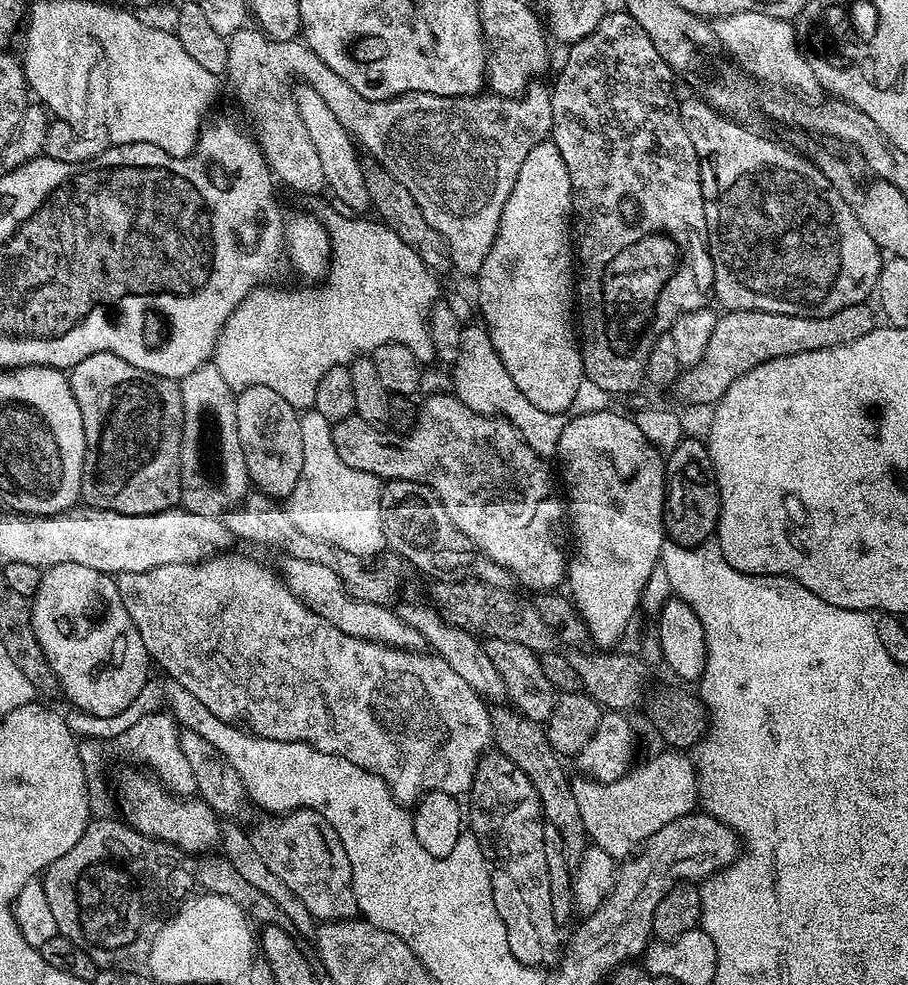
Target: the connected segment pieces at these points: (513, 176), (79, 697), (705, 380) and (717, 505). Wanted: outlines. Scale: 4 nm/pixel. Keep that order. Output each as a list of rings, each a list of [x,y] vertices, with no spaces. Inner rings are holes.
[[[245,26],[239,28],[234,35],[227,37],[228,41],[228,70],[226,80],[232,83],[232,88],[236,91],[236,96],[240,99],[240,104],[244,107],[246,115],[252,119],[254,135],[257,143],[264,152],[264,157],[268,163],[268,169],[271,170],[273,177],[281,185],[285,184],[288,188],[293,188],[296,192],[324,192],[326,185],[324,183],[324,175],[322,174],[322,165],[318,158],[317,152],[314,150],[314,142],[310,142],[310,137],[306,131],[306,126],[302,123],[302,118],[298,114],[298,106],[293,89],[288,89],[288,72],[292,76],[297,76],[297,81],[309,84],[314,90],[318,90],[318,94],[322,94],[322,98],[326,98],[326,102],[333,106],[338,106],[338,115],[342,126],[348,131],[349,136],[353,137],[355,143],[361,149],[364,148],[373,156],[375,163],[381,168],[385,168],[394,179],[402,184],[406,190],[410,190],[410,194],[414,198],[414,202],[418,202],[418,206],[422,210],[422,214],[426,218],[426,222],[430,222],[430,226],[434,226],[434,230],[438,230],[438,234],[442,234],[448,242],[448,251],[454,257],[455,271],[460,271],[462,275],[475,278],[480,275],[482,270],[482,262],[486,262],[486,254],[490,254],[490,246],[494,246],[494,238],[498,234],[498,226],[502,218],[502,210],[506,206],[506,198],[510,198],[510,190],[514,190],[514,181],[518,178],[518,170],[522,170],[522,162],[526,158],[526,154],[530,154],[530,150],[534,150],[534,146],[538,146],[543,140],[549,139],[552,134],[552,97],[547,87],[543,88],[543,83],[533,82],[529,84],[527,90],[519,96],[498,96],[495,94],[477,94],[474,96],[435,96],[429,92],[408,92],[404,96],[395,96],[389,100],[371,100],[370,98],[362,98],[362,94],[358,94],[358,90],[354,90],[354,86],[350,86],[350,82],[343,80],[338,74],[334,74],[334,70],[330,70],[330,66],[326,66],[326,62],[322,62],[322,58],[318,58],[318,54],[314,54],[314,50],[310,50],[307,44],[299,39],[281,40],[279,42],[268,39],[259,28],[255,26]]]
[[[78,562],[50,566],[43,569],[42,582],[38,582],[38,590],[30,603],[38,646],[42,646],[42,654],[46,654],[46,662],[50,662],[50,670],[54,670],[58,678],[63,699],[68,699],[75,711],[106,718],[126,710],[126,706],[138,698],[142,686],[146,686],[150,678],[150,657],[142,642],[142,634],[138,634],[122,602],[122,594],[118,594],[116,581],[109,573],[94,570],[91,566],[78,566]]]
[[[867,303],[846,306],[846,310],[838,310],[833,316],[822,318],[773,312],[725,311],[725,316],[721,315],[716,321],[714,334],[710,334],[710,342],[706,342],[703,360],[699,360],[691,370],[681,371],[680,379],[674,385],[674,392],[688,404],[715,405],[726,394],[726,390],[730,390],[730,382],[742,378],[742,374],[754,370],[754,366],[762,362],[793,356],[799,352],[842,346],[870,334],[870,330],[878,327],[878,316],[868,307]]]
[[[685,438],[676,449],[667,455],[664,466],[664,531],[667,539],[678,546],[697,548],[713,539],[718,525],[722,520],[722,497],[720,488],[716,484],[716,471],[708,453],[708,445],[703,439],[692,440]]]

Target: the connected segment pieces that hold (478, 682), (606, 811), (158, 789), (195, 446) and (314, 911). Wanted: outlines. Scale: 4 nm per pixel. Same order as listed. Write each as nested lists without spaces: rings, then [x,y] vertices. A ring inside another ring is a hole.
[[[431,603],[428,604],[408,604],[404,609],[399,609],[398,614],[407,624],[414,626],[414,630],[418,630],[422,634],[425,645],[435,655],[442,657],[446,666],[450,666],[450,670],[455,670],[470,685],[470,690],[474,690],[484,697],[485,701],[503,701],[507,697],[508,691],[502,682],[502,674],[498,674],[494,662],[490,662],[483,643],[477,637],[471,636],[469,632],[454,626],[449,620],[445,620]]]
[[[663,750],[652,756],[644,765],[633,767],[627,776],[618,778],[609,784],[600,784],[597,780],[587,778],[573,779],[574,798],[578,798],[578,811],[582,813],[584,830],[593,845],[601,847],[616,862],[623,862],[633,855],[641,846],[647,845],[648,839],[662,826],[678,818],[688,816],[698,808],[698,781],[696,766],[683,751]]]
[[[131,767],[117,778],[116,796],[120,799],[119,815],[136,832],[153,836],[156,840],[165,840],[169,846],[193,854],[211,853],[221,843],[221,817],[216,815],[206,801],[181,798],[176,793],[169,792],[151,772]]]
[[[215,363],[203,364],[198,370],[179,381],[184,407],[184,429],[180,447],[180,504],[186,511],[194,514],[223,517],[233,507],[232,496],[224,488],[215,488],[204,473],[204,464],[200,461],[200,419],[204,412],[216,412],[216,424],[220,427],[220,456],[224,459],[224,484],[236,488],[242,480],[242,452],[238,430],[234,427],[234,389],[226,386],[222,374],[218,374]]]
[[[294,808],[283,814],[261,817],[250,828],[250,837],[266,866],[282,878],[317,921],[353,919],[358,909],[352,889],[350,858],[346,858],[346,850],[330,822],[312,808]]]

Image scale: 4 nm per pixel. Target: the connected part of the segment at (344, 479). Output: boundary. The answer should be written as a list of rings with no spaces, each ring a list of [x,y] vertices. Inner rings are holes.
[[[314,410],[300,417],[302,434],[302,474],[296,489],[287,497],[286,507],[294,526],[310,538],[330,542],[361,558],[375,558],[385,551],[382,514],[380,513],[381,480],[374,474],[354,470],[338,458],[332,438],[333,421]]]

